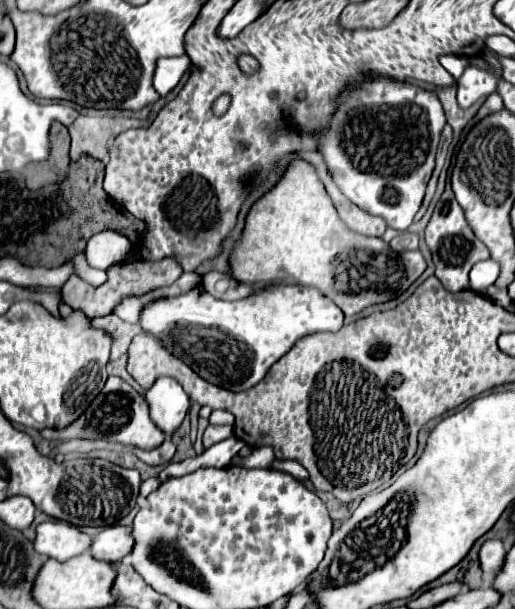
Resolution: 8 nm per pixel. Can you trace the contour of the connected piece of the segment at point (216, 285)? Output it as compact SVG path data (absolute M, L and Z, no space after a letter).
M208 273L202 277L202 287L218 299L224 301L238 301L242 297L248 297L252 293L252 285L238 283L236 279L224 275L224 273Z

